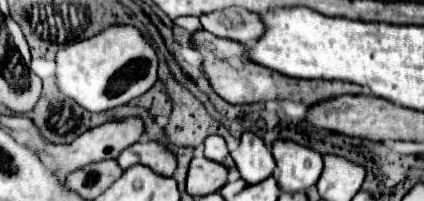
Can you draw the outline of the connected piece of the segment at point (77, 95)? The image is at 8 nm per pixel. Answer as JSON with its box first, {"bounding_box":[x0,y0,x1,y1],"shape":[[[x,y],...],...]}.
{"bounding_box":[57,25,157,113],"shape":[[[113,25],[103,33],[67,45],[57,53],[57,89],[91,113],[107,111],[143,95],[157,81],[157,53],[139,29]]]}

